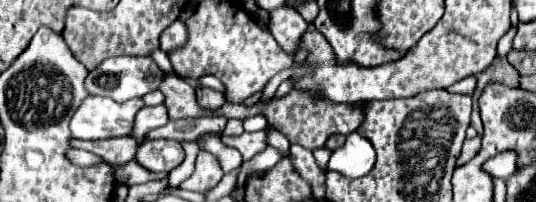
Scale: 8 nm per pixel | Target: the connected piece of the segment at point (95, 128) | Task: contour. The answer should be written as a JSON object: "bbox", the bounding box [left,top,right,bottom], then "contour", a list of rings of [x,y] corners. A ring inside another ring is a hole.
{"bbox":[70,97,142,139],"contour":[[[88,97],[74,111],[70,131],[76,139],[108,139],[128,135],[132,131],[134,115],[142,105],[142,99],[116,103],[108,97]]]}

